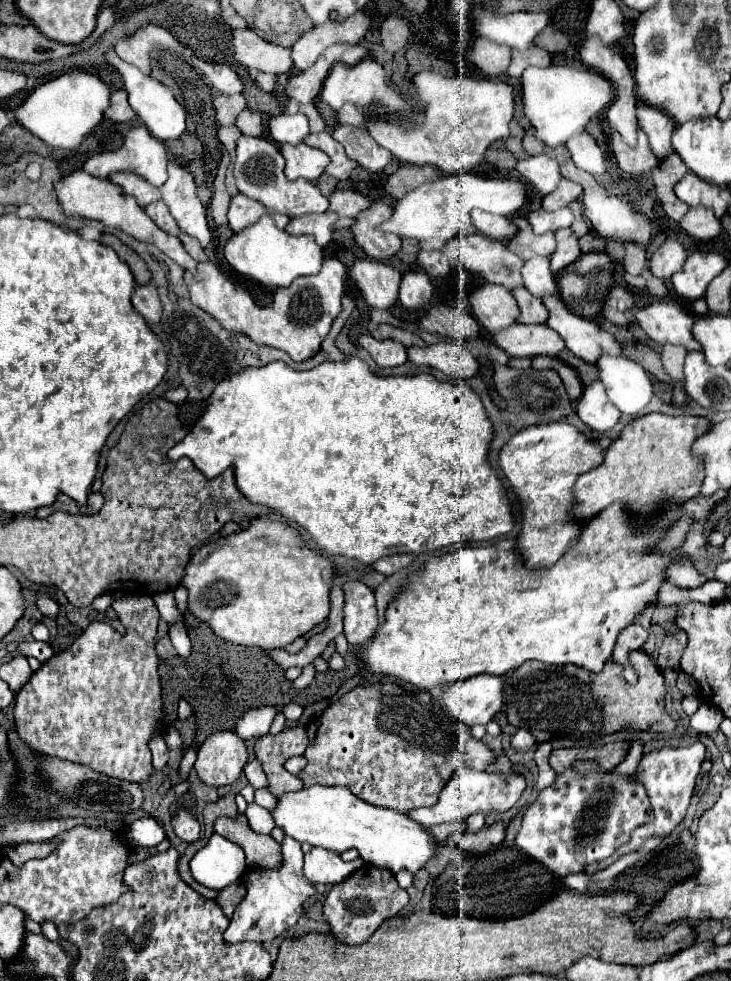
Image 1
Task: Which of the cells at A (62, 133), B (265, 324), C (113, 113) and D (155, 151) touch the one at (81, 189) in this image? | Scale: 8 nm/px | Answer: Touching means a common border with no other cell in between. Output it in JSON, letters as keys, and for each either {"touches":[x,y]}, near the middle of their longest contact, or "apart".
{"A":"apart","B":{"touches":[193,270]},"C":"apart","D":{"touches":[93,174]}}

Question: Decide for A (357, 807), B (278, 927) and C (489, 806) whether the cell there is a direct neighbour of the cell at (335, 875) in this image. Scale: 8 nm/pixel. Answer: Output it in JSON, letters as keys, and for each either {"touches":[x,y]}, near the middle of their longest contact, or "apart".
{"A":{"touches":[327,848]},"B":{"touches":[304,873]},"C":"apart"}

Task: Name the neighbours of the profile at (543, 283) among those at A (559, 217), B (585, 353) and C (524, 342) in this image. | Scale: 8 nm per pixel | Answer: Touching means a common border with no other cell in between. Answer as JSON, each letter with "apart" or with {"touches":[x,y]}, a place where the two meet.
{"A":"apart","B":{"touches":[549,293]},"C":"apart"}

